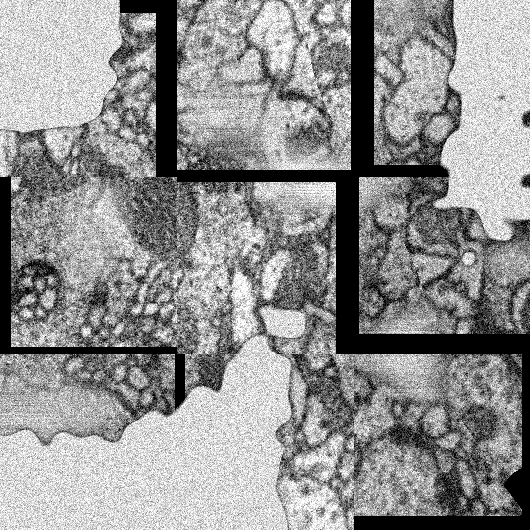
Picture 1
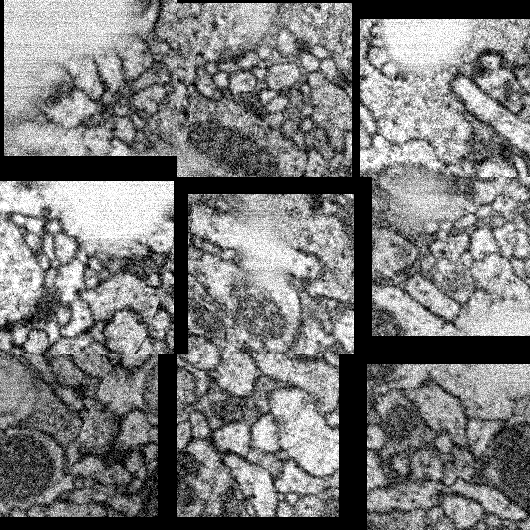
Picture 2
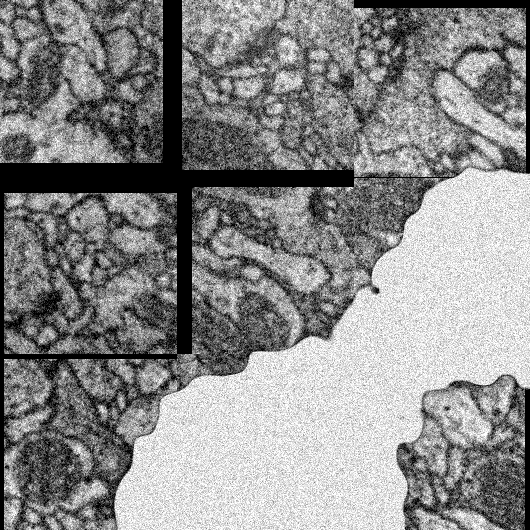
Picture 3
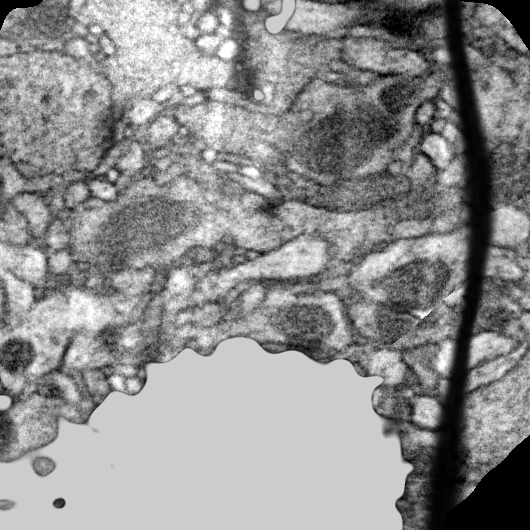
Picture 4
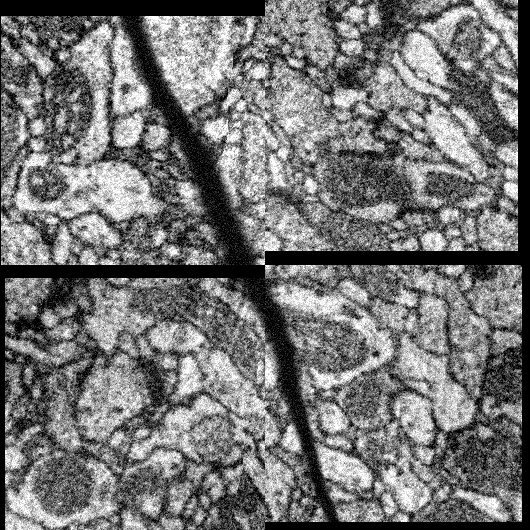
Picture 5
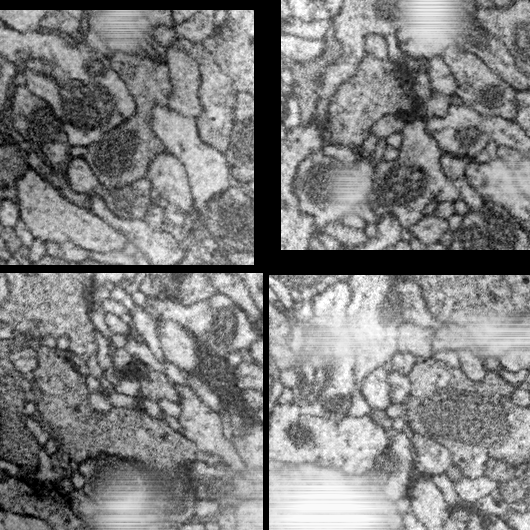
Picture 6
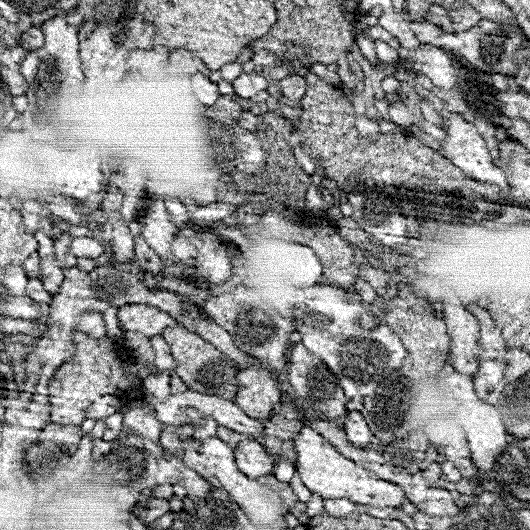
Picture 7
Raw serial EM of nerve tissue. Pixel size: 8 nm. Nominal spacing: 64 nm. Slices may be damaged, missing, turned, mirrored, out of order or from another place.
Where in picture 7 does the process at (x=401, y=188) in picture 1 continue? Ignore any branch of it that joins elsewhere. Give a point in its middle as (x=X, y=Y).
(x=259, y=393)

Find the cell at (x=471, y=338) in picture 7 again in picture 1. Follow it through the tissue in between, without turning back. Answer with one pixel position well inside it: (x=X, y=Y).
(x=249, y=67)

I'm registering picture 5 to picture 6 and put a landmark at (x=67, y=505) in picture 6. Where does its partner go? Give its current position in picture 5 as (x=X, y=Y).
(x=301, y=213)

